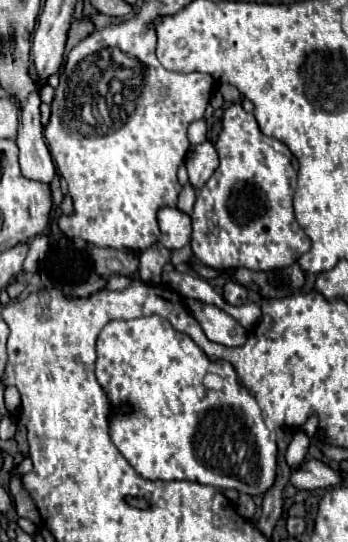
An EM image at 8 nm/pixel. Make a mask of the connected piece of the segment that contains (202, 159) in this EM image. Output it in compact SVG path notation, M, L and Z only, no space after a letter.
M200 143L192 145L186 157L186 167L188 167L188 183L194 187L194 191L200 191L208 177L214 173L218 165L218 155L212 143Z

